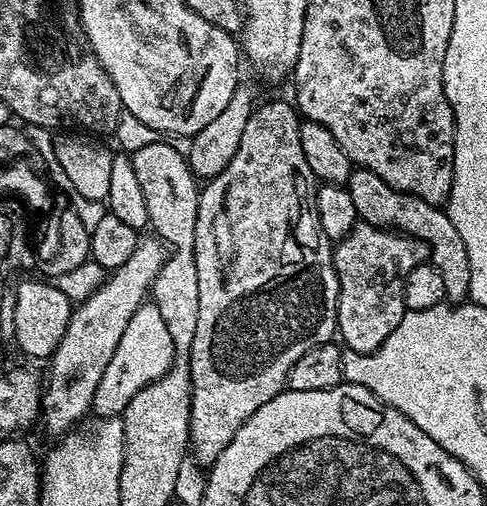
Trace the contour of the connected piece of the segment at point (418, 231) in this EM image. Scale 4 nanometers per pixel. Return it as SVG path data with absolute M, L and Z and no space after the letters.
M364 167L352 170L346 181L349 197L353 197L353 205L357 208L360 220L372 223L374 227L394 229L404 235L411 235L427 243L429 261L441 273L445 280L445 293L451 301L463 301L468 298L469 289L469 255L465 253L465 241L461 241L461 233L453 221L449 221L446 210L442 206L421 201L421 197L410 195L404 191L393 189L377 173Z

